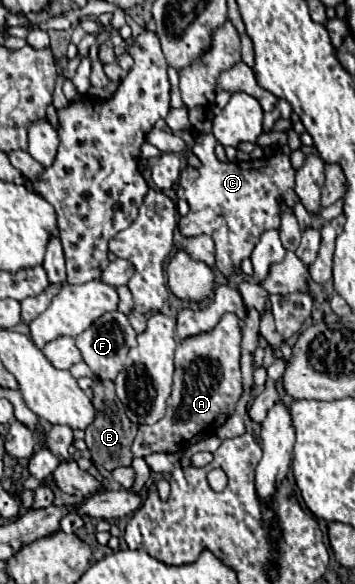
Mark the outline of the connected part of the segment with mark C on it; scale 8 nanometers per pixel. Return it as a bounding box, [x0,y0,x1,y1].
[176,133,298,277]

